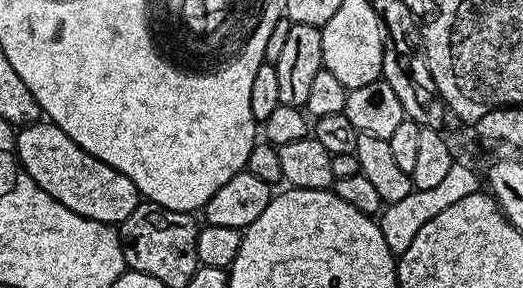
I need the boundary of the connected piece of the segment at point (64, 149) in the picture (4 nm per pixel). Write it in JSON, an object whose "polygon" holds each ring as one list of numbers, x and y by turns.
{"polygon":[[35,123,19,128,16,133,16,152,26,174,48,196,88,219,117,226,118,221,126,221,133,215,134,208,140,202,139,191,132,179,84,151,59,125]]}

